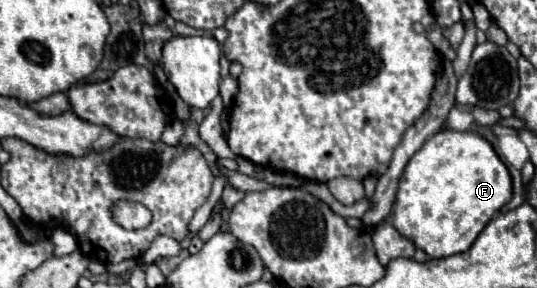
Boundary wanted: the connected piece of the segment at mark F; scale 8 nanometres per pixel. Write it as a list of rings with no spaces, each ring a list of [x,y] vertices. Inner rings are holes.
[[[440,130],[430,136],[406,164],[392,208],[392,226],[402,236],[412,240],[416,248],[424,250],[430,258],[446,258],[468,250],[478,238],[480,230],[494,218],[494,212],[508,204],[510,198],[512,178],[508,174],[508,168],[482,136],[458,130]]]

